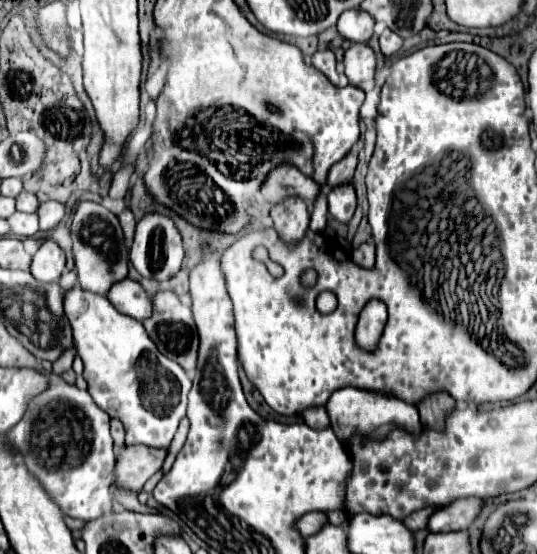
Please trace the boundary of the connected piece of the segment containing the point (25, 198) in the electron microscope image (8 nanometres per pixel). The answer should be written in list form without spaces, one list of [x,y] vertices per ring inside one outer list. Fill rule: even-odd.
[[[22,192],[16,200],[18,200],[18,210],[20,212],[36,212],[38,206],[40,206],[40,200],[30,192]]]

